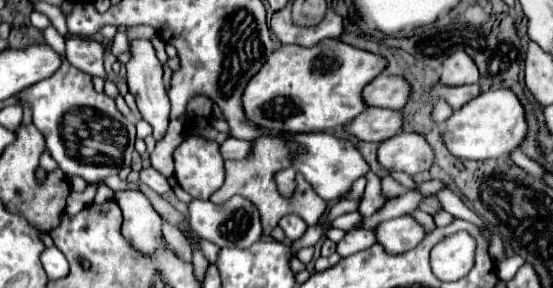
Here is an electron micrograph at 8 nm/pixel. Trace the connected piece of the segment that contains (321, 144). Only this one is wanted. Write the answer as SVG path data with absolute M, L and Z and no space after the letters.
M318 132L314 136L296 134L296 136L290 136L290 138L294 138L298 144L304 144L308 152L302 154L302 156L296 156L292 168L281 170L275 176L278 190L286 198L290 197L295 190L296 172L304 174L304 178L314 186L314 190L320 198L324 198L326 202L332 202L332 200L344 200L346 194L350 192L352 184L358 178L366 176L366 172L370 170L370 166L366 164L366 160L360 156L360 152L356 150L356 146L350 140L334 138L334 136L324 134L324 132Z

